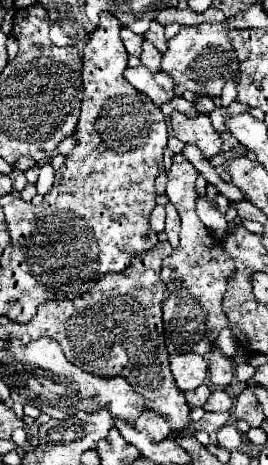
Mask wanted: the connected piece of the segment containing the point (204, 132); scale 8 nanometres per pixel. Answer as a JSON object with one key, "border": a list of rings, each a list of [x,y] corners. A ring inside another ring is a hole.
{"border":[[[174,112],[170,120],[170,128],[178,140],[198,146],[206,156],[206,160],[222,152],[222,138],[214,130],[210,118],[204,114],[200,114],[198,118],[186,118],[184,114]]]}

